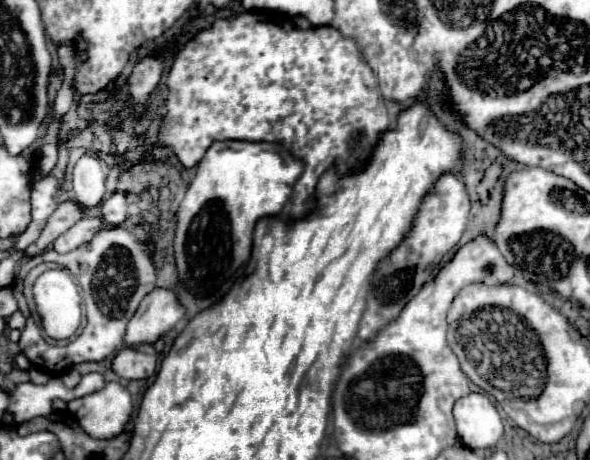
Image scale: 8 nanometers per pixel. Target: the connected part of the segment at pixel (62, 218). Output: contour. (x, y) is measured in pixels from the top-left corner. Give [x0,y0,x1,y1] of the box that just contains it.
[26,201,82,257]

